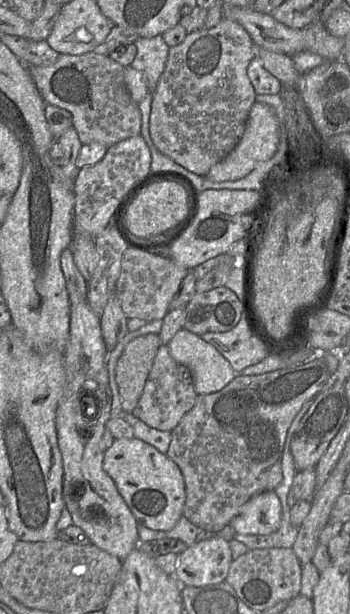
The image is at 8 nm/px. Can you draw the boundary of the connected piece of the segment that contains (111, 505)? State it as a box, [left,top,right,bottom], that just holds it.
[56,376,140,561]

